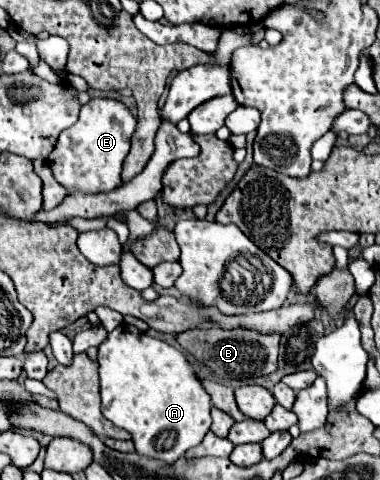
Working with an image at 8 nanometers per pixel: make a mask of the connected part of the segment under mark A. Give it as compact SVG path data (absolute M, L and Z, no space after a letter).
M121 324L99 346L101 412L133 436L137 454L173 464L189 448L201 444L211 428L211 398L195 376L185 354L135 326Z

